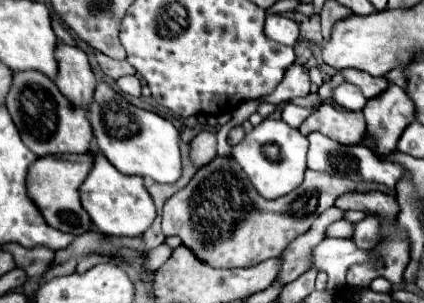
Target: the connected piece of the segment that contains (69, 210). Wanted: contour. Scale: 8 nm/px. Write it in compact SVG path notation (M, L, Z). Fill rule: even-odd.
M92 153L84 155L48 155L48 157L38 157L28 171L28 193L34 205L40 209L44 215L46 223L58 231L72 233L72 235L82 235L90 231L90 217L84 209L80 209L80 197L78 197L78 187L82 181L88 177L90 167L92 167Z

